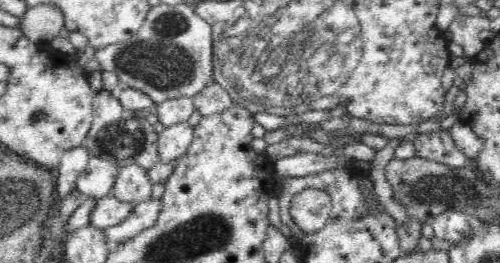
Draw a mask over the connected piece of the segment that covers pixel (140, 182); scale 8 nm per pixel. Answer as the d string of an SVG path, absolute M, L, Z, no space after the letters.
M137 164L119 169L119 176L114 185L113 196L119 201L131 203L133 207L151 196L151 182L148 170Z

